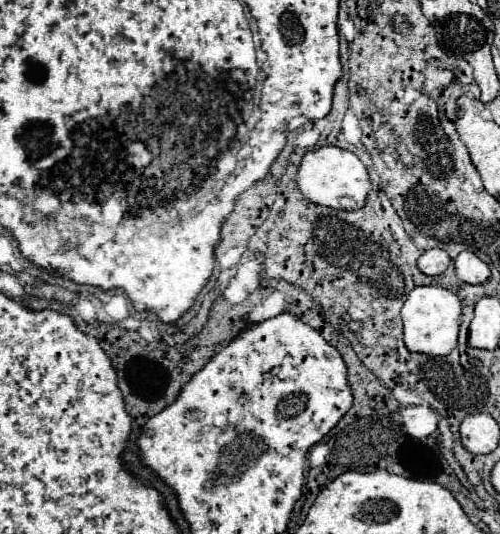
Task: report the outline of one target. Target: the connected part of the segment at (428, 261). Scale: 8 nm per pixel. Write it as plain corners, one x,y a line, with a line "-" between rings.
429,249
429,251
425,251
421,257
419,257
419,261
417,261
417,267
419,267
419,271
423,271
425,275
431,275
431,277
435,277
435,275
441,275
447,267
449,267
449,255
443,251
443,249

